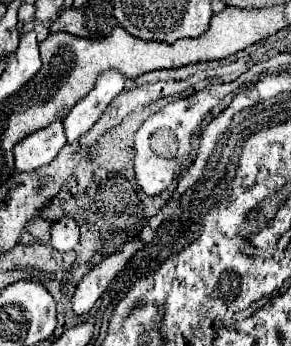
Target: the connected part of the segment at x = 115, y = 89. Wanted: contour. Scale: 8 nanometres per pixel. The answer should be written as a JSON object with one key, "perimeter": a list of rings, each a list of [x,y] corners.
{"perimeter":[[[108,70],[102,76],[98,76],[92,92],[88,92],[64,118],[64,130],[68,142],[74,142],[84,132],[88,132],[92,124],[100,118],[104,108],[112,102],[112,98],[124,90],[124,86],[126,76],[122,76],[118,70]]]}

